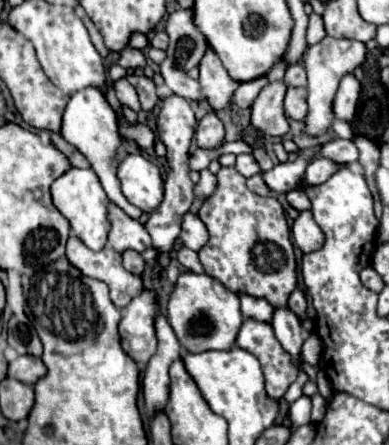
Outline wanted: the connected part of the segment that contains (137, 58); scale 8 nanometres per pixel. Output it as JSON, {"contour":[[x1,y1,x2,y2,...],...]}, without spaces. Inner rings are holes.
{"contour":[[126,45,122,51,118,51,118,65,126,67,126,69,136,69,136,67,144,67,146,65,146,57,142,55,142,51]]}

